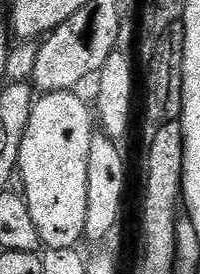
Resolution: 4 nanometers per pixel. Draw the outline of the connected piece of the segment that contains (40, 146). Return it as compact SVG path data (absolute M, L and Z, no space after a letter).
M75 90L42 93L32 103L29 126L25 126L25 138L21 138L17 176L23 179L21 195L27 201L44 249L74 248L85 235L93 112L79 94Z

